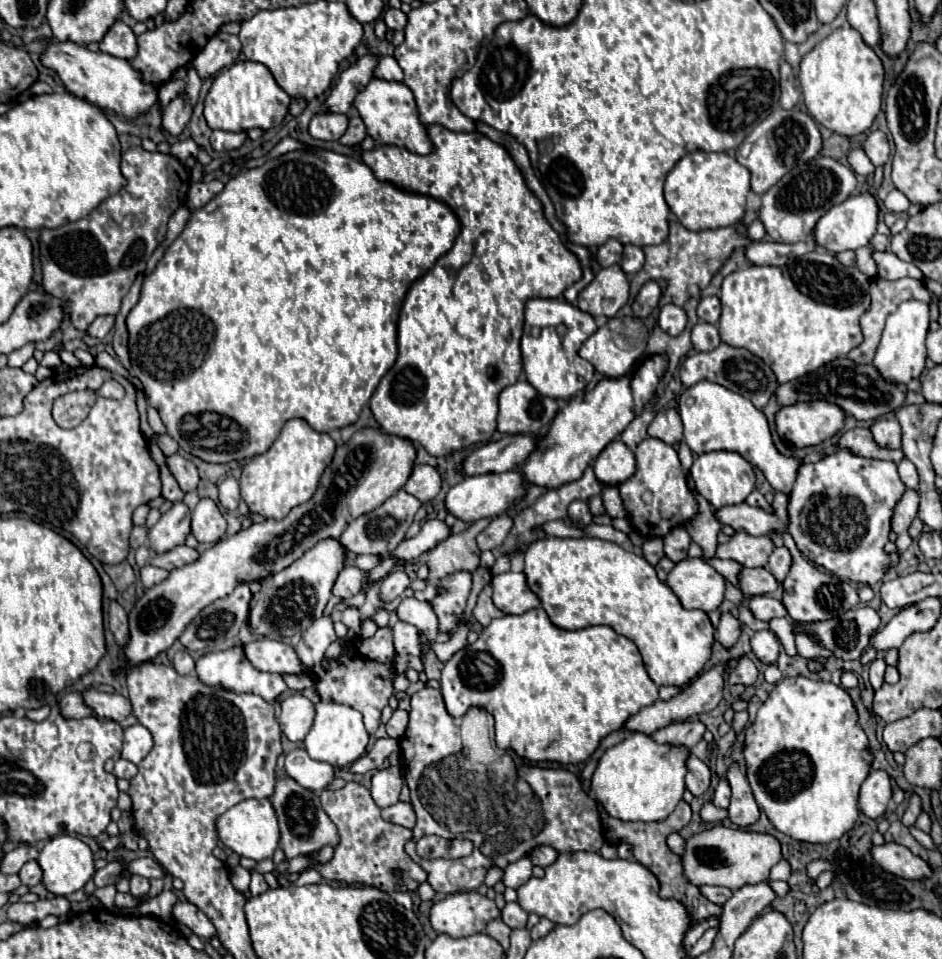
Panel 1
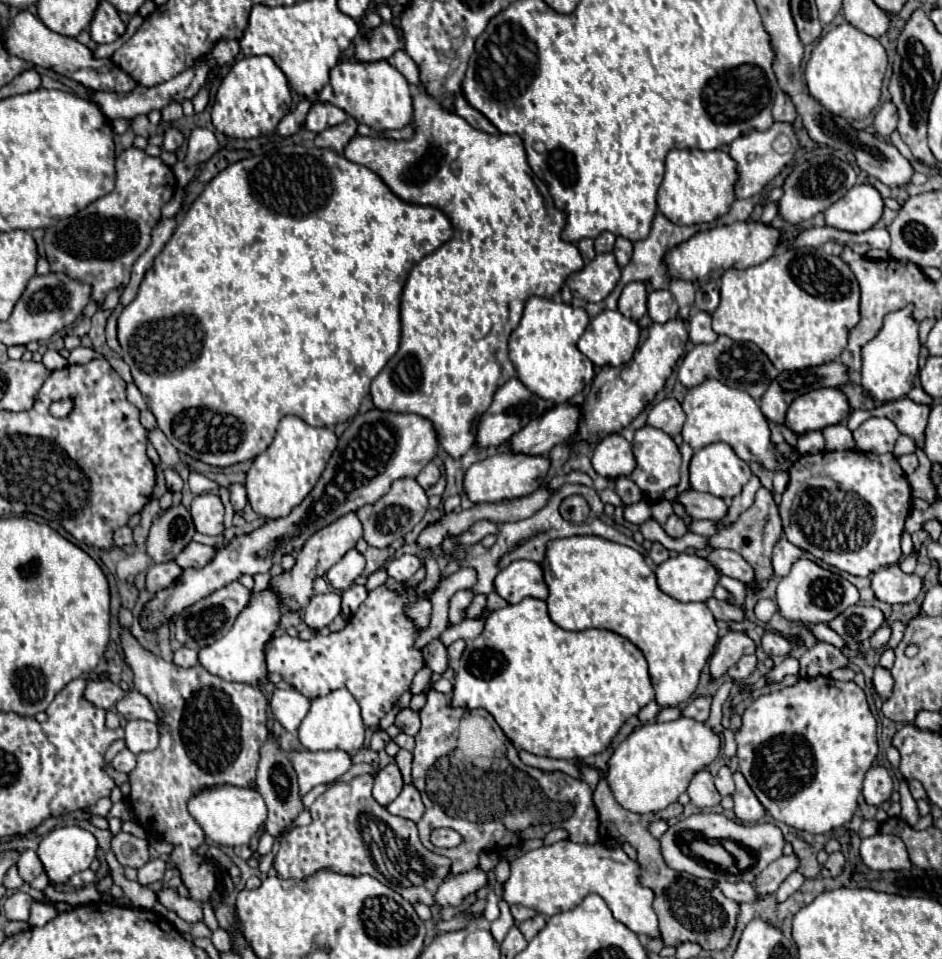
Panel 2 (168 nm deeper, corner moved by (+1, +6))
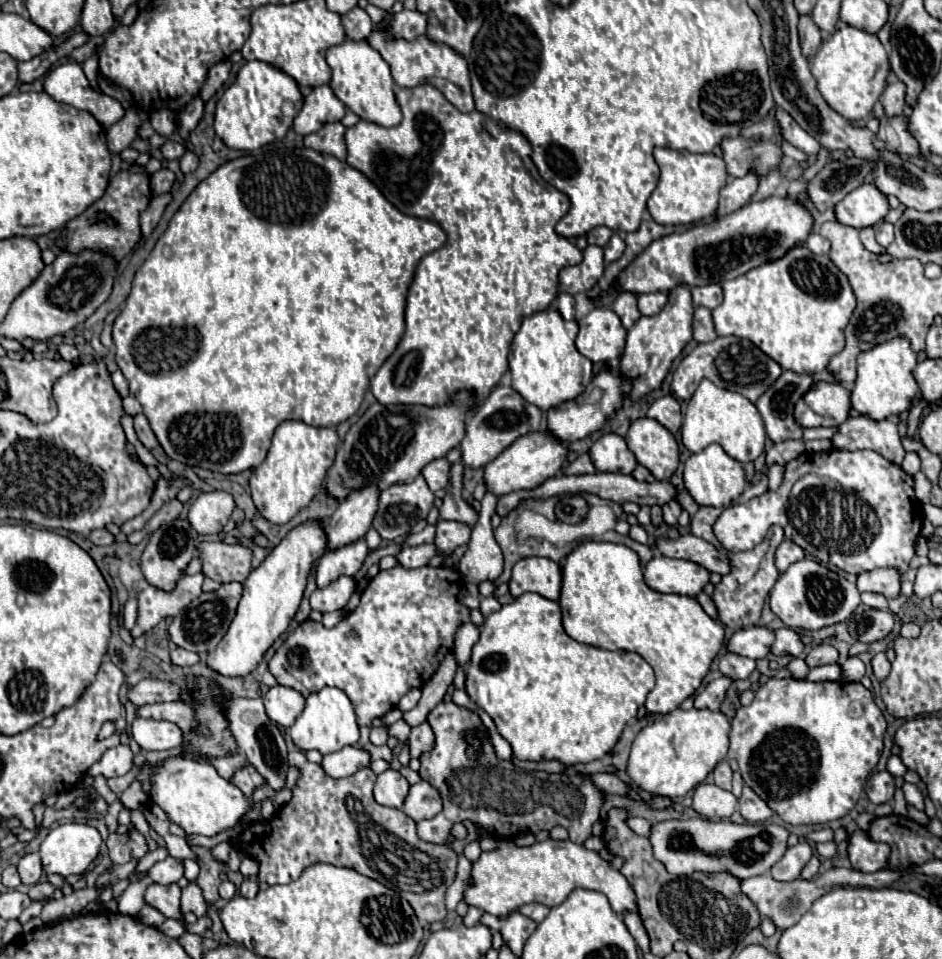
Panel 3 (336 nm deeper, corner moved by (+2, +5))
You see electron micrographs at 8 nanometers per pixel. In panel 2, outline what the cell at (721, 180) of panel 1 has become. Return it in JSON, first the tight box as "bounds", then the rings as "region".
{"bounds":[658,150,738,224],"region":[[[670,150],[666,156],[666,172],[658,190],[658,208],[676,224],[712,222],[730,212],[734,202],[734,186],[738,182],[736,162],[724,150]]]}

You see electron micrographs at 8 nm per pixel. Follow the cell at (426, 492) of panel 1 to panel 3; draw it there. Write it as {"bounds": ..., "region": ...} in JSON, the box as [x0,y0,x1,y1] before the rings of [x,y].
{"bounds":[421,459,451,491],"region":[[[433,459],[431,463],[427,463],[423,467],[421,473],[423,473],[429,489],[439,491],[449,485],[449,471],[451,471],[451,463],[447,459]]]}

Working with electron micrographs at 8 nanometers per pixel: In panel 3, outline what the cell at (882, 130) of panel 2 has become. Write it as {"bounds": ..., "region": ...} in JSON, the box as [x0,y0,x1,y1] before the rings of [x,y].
{"bounds":[881,77,905,115],"region":[[[891,77],[881,95],[881,103],[885,107],[885,115],[901,115],[905,109],[905,83]]]}

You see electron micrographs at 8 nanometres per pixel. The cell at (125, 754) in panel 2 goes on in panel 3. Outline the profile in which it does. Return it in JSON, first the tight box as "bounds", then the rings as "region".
{"bounds":[87,745,133,779],"region":[[[117,745],[113,749],[107,749],[103,753],[103,757],[89,767],[87,775],[91,775],[91,777],[103,775],[107,779],[109,777],[121,777],[131,767],[133,767],[133,753],[131,753],[129,745]]]}

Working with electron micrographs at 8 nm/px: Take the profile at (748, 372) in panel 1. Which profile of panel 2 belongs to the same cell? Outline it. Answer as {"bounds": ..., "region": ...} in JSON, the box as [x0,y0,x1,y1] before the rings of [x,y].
{"bounds":[678,336,780,400],"region":[[[718,336],[714,344],[698,344],[694,346],[682,360],[678,378],[686,388],[698,386],[704,382],[704,378],[714,378],[730,388],[738,388],[748,392],[754,400],[760,400],[770,382],[780,372],[774,368],[774,364],[768,360],[768,356],[752,342],[734,342],[728,336]]]}

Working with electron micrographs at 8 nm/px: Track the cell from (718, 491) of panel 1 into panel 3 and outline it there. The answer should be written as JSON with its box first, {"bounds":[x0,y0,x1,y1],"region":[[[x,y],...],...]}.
{"bounds":[683,445,747,507],"region":[[[709,445],[701,453],[691,455],[685,461],[683,481],[685,481],[687,493],[695,499],[695,503],[705,505],[705,507],[709,507],[709,505],[711,507],[729,507],[731,501],[737,499],[747,487],[743,465],[739,461],[735,461],[733,457],[729,457],[719,445]]]}

